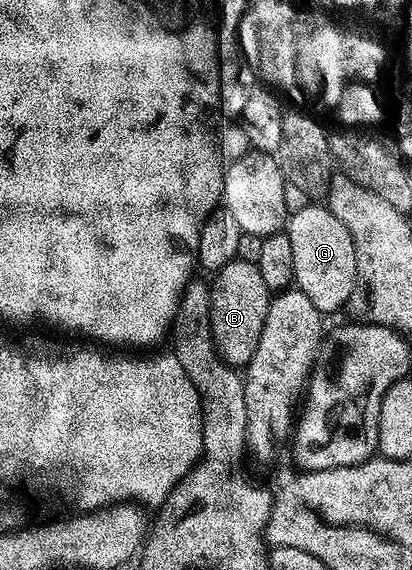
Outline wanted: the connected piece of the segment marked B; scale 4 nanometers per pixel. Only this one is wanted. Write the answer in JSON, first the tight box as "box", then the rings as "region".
{"box":[209,260,272,367],"region":[[[232,260],[223,267],[223,269],[217,270],[213,274],[214,281],[209,282],[210,287],[210,326],[212,327],[212,335],[214,336],[214,346],[218,348],[218,354],[226,360],[229,365],[235,367],[245,367],[249,365],[252,355],[256,355],[256,347],[260,343],[260,333],[264,331],[264,319],[268,319],[268,307],[270,306],[272,300],[272,291],[264,283],[263,277],[260,276],[260,271],[258,270],[257,265],[248,263],[247,261]]]}

